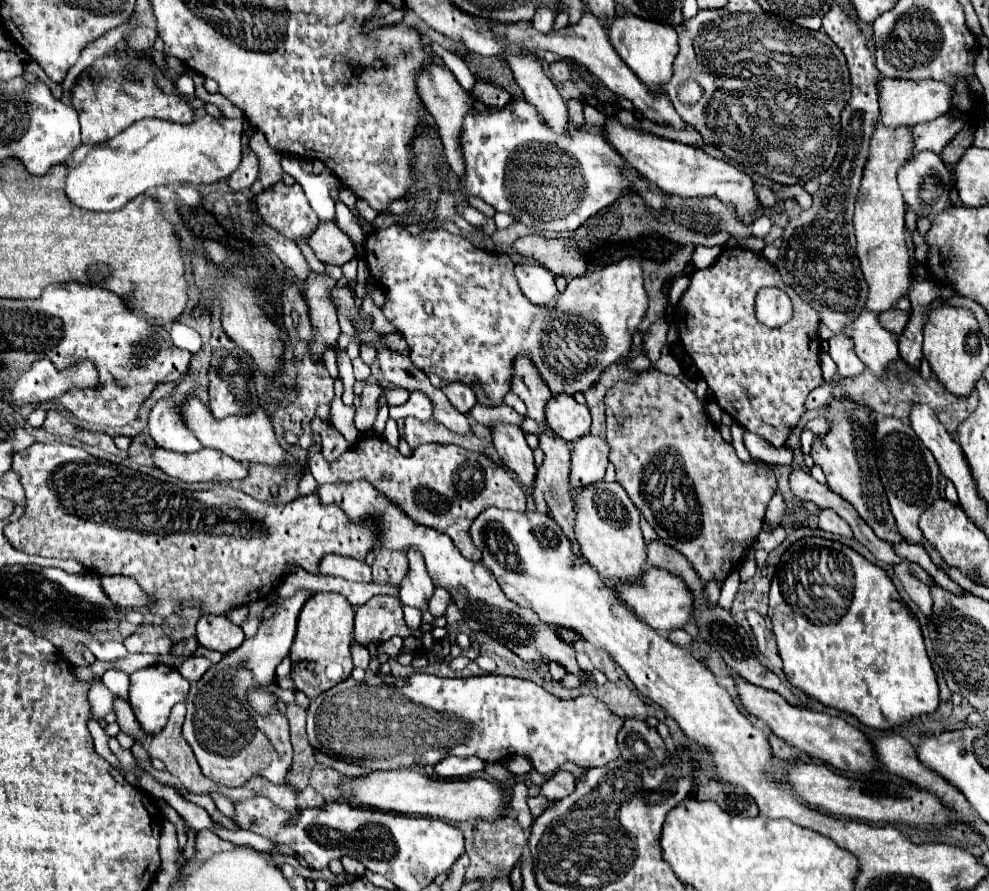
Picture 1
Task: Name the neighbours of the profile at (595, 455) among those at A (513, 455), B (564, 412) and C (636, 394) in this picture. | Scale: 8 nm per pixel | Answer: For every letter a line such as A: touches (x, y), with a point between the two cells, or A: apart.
A: apart
B: touches (581, 437)
C: touches (608, 447)

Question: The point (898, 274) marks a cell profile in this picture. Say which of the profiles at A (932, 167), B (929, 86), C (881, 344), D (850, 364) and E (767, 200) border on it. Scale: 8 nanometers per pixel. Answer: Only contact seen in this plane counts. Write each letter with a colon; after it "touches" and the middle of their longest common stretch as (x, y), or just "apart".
A: touches (899, 185)
B: touches (894, 126)
C: touches (871, 310)
D: touches (854, 214)
E: apart

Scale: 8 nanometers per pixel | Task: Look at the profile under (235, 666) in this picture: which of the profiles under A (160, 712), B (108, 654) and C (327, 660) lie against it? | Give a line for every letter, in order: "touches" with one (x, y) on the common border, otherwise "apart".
A: touches (188, 692)
B: apart
C: touches (297, 621)

